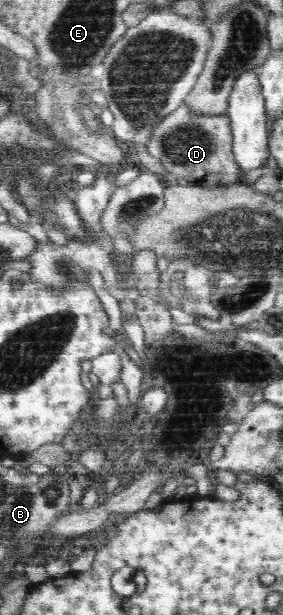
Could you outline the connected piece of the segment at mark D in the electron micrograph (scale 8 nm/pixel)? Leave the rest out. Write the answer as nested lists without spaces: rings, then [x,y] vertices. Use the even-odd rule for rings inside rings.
[[[183,102],[177,111],[168,115],[151,132],[146,147],[151,156],[159,158],[168,172],[161,176],[167,187],[191,186],[201,190],[213,190],[243,180],[243,172],[239,165],[235,164],[232,129],[226,115],[195,115]]]

